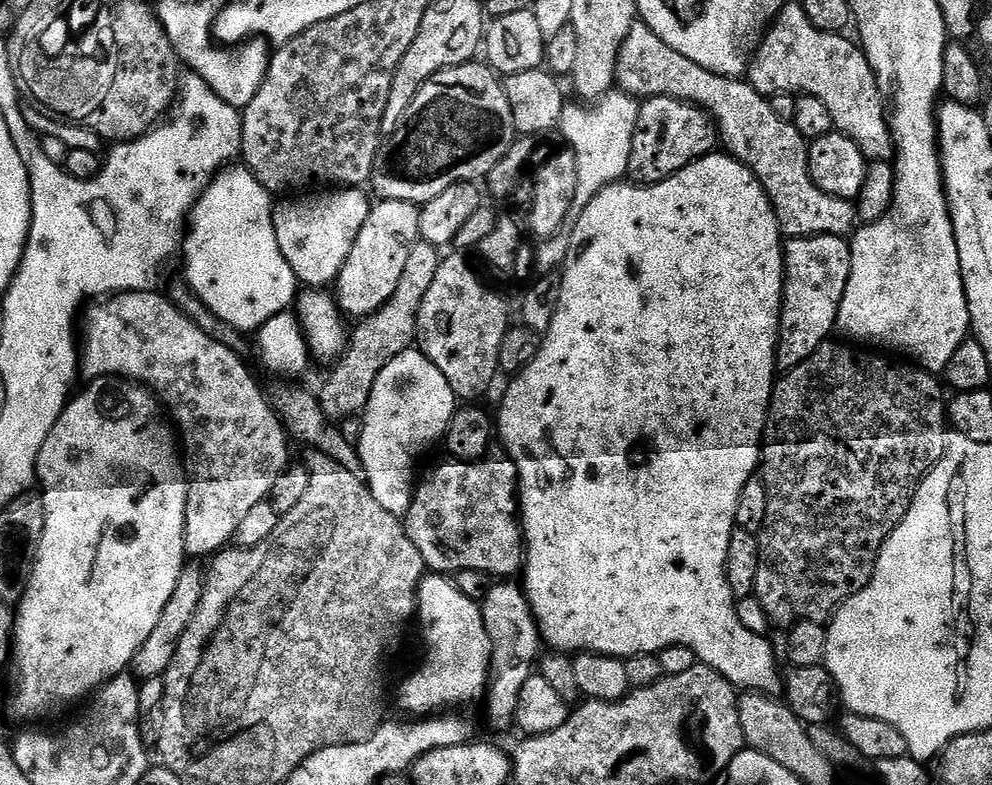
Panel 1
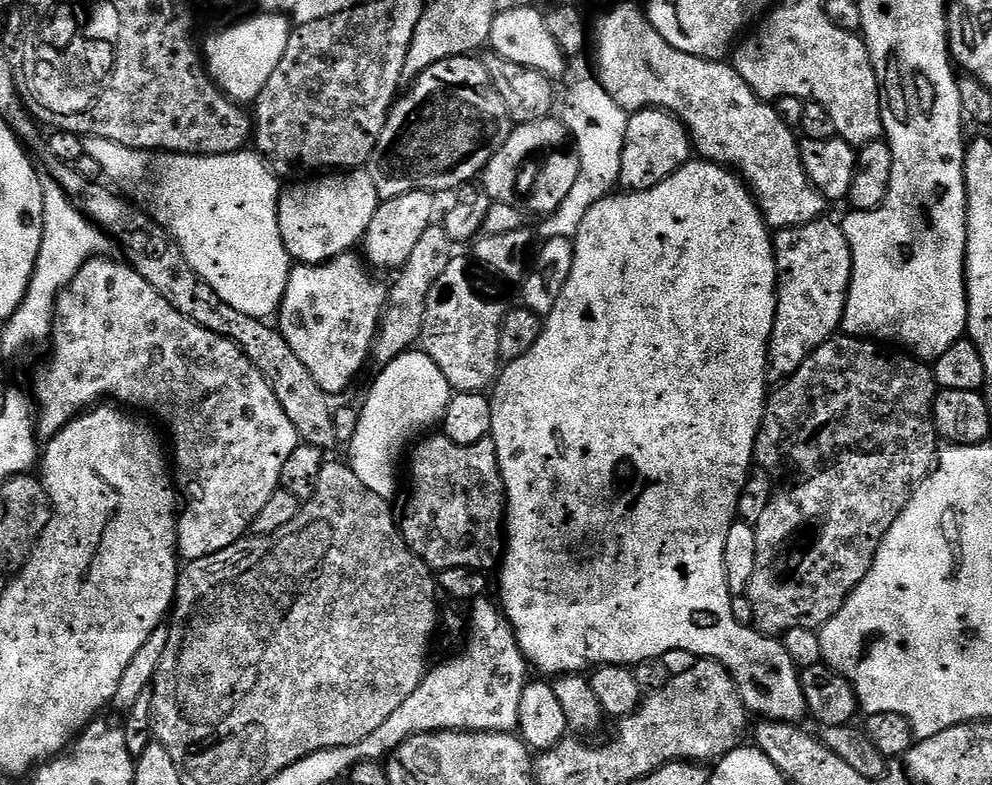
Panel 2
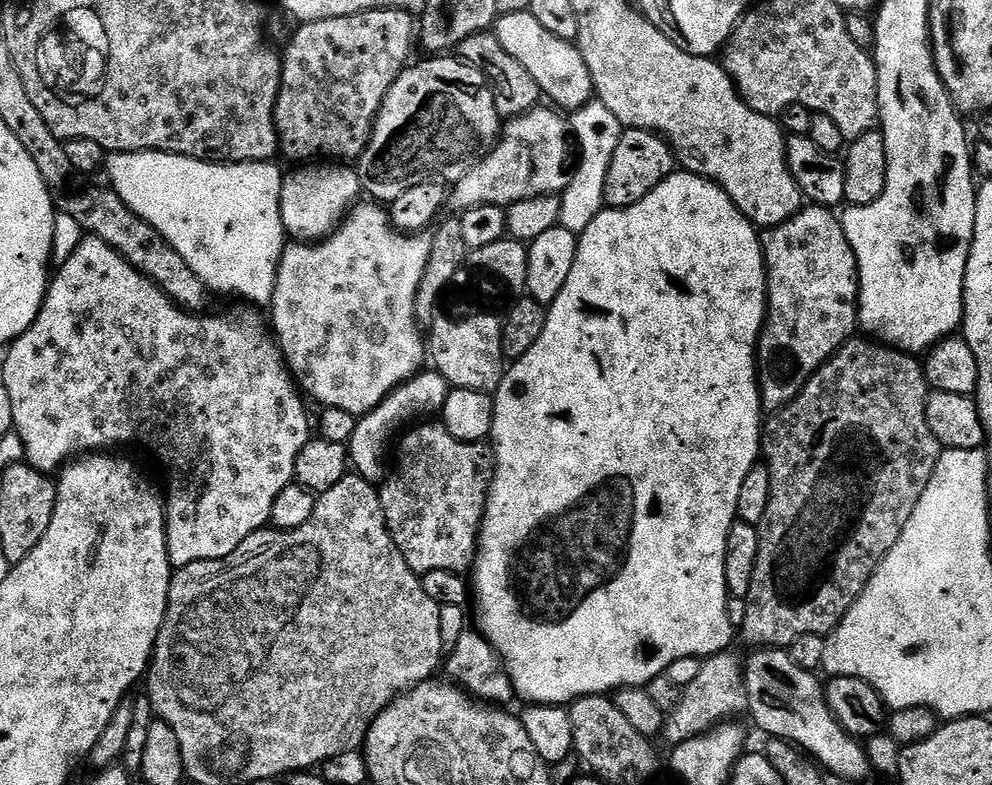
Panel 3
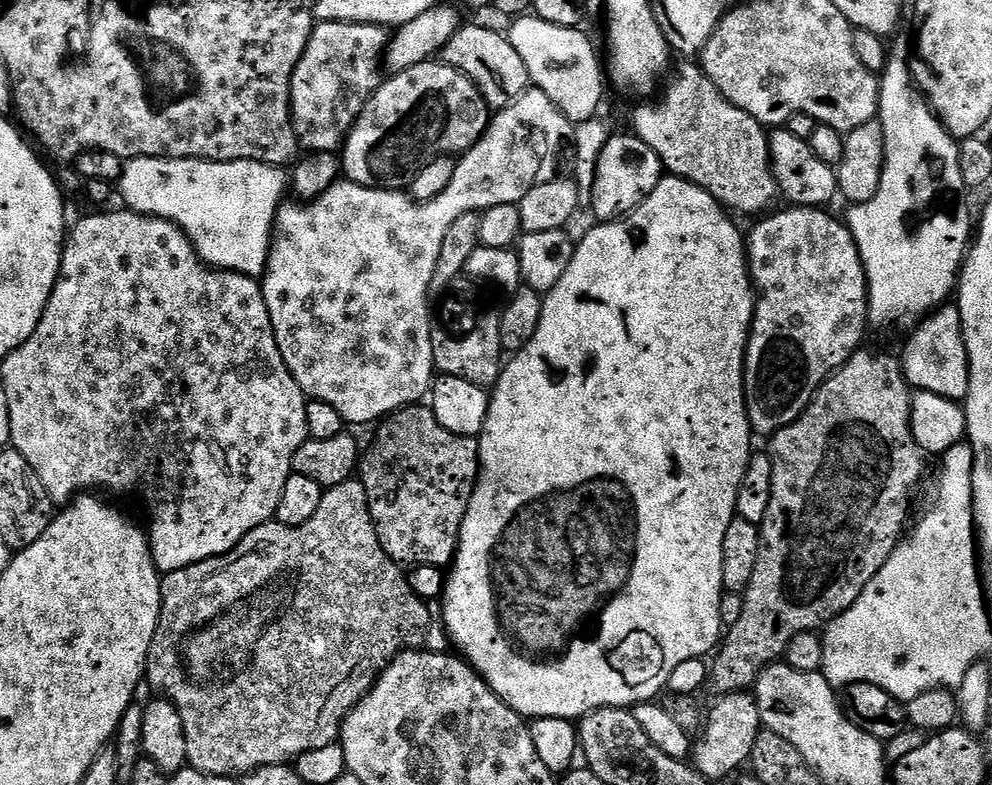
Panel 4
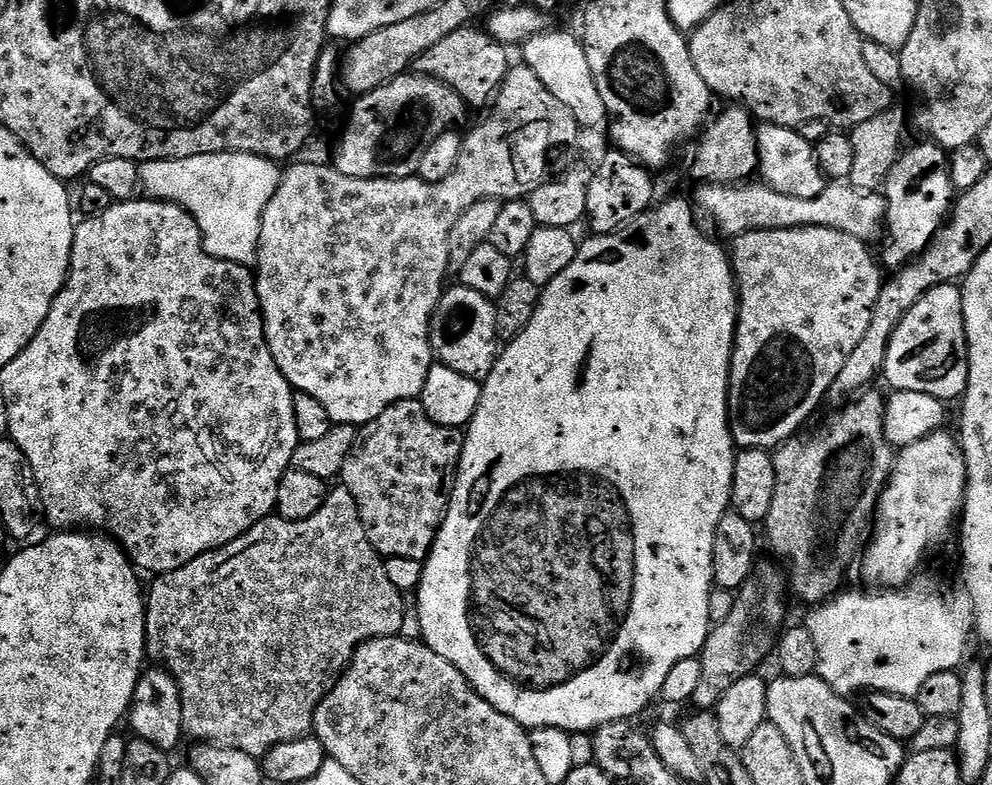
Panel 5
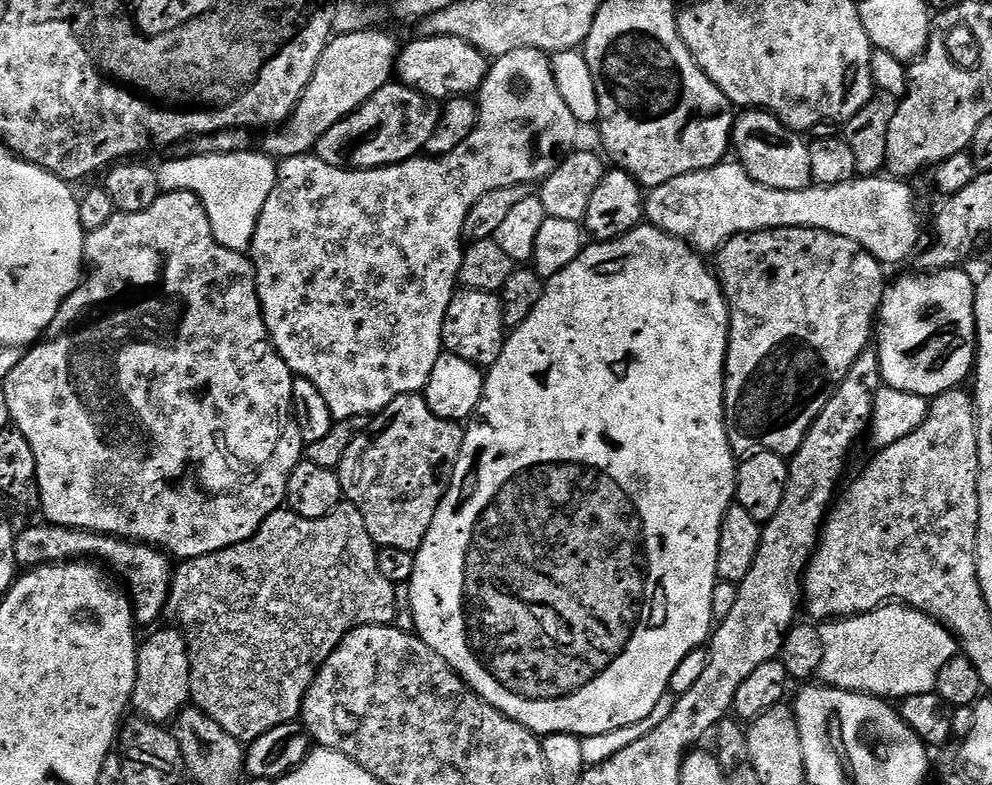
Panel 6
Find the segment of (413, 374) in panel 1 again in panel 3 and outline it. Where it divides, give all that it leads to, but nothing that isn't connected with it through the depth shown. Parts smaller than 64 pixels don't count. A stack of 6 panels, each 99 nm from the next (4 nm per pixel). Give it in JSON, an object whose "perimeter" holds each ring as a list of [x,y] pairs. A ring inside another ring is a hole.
{"perimeter":[[[421,370],[398,385],[376,409],[366,413],[365,416],[359,417],[356,421],[354,434],[347,445],[348,458],[357,475],[368,482],[377,481],[384,472],[384,465],[382,466],[382,464],[387,444],[390,443],[389,445],[391,445],[394,437],[405,426],[411,425],[421,418],[431,417],[428,416],[431,412],[439,413],[443,409],[449,391],[448,381],[442,379],[439,372]],[[392,435],[394,435],[393,440]],[[376,478],[377,480],[375,480]]]}

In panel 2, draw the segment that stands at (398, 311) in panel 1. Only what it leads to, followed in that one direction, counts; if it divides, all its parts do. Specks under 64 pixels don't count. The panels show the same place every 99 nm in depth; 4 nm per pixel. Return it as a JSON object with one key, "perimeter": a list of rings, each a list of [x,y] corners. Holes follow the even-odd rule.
{"perimeter":[[[440,222],[432,223],[426,234],[422,234],[420,241],[415,244],[414,254],[405,262],[404,267],[399,269],[397,276],[400,277],[396,280],[396,288],[394,284],[388,293],[388,306],[380,319],[380,330],[376,333],[374,345],[374,360],[377,360],[377,365],[389,364],[394,358],[409,351],[415,345],[412,344],[415,340],[417,343],[423,337],[430,290],[434,282],[438,282],[438,278],[446,274],[454,258],[452,248],[454,249],[454,241]]]}

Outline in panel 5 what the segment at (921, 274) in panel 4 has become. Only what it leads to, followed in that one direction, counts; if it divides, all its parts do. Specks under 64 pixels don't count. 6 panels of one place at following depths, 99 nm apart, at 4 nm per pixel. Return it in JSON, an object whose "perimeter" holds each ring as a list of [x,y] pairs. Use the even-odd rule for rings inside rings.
{"perimeter":[[[927,143],[920,144],[909,152],[907,149],[893,166],[886,181],[886,189],[888,188],[886,232],[889,237],[892,235],[892,245],[888,248],[888,260],[896,264],[895,266],[903,266],[925,252],[954,208],[954,192],[951,187],[915,188],[919,180],[926,179],[931,172],[938,171],[942,166],[944,168],[946,164],[945,149],[941,148],[939,143]]]}

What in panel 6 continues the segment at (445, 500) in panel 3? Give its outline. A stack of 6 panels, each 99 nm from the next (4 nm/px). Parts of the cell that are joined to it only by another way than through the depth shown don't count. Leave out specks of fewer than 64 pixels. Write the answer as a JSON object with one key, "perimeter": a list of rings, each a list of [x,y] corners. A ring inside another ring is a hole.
{"perimeter":[[[413,394],[394,398],[394,402],[371,417],[369,427],[350,442],[338,467],[343,499],[353,504],[358,514],[362,514],[362,522],[366,522],[366,530],[377,549],[393,548],[413,554],[420,549],[452,480],[464,433],[465,429],[457,421],[438,418],[438,414],[430,410],[423,395]]]}

